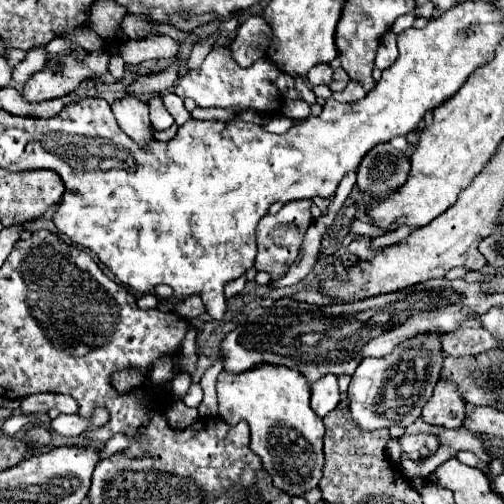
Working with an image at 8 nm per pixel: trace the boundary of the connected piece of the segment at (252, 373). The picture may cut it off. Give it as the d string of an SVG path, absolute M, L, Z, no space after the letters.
M255 366L247 374L227 374L221 372L217 378L218 415L234 426L245 420L251 428L251 450L261 456L265 470L273 476L273 484L291 496L301 496L303 492L317 488L323 468L323 420L309 406L309 382L303 374L287 366Z

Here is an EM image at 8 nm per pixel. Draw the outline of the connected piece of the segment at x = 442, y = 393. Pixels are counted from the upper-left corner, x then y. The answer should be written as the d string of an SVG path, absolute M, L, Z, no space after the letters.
M439 380L433 390L433 396L427 400L423 408L421 418L427 424L443 428L461 428L465 414L467 414L467 404L457 384Z

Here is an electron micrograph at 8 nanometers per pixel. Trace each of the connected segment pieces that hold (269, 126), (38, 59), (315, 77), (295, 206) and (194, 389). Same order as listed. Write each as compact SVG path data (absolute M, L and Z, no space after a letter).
M273 116L267 124L263 124L263 130L267 130L267 132L277 132L277 134L283 134L283 132L287 132L289 128L293 126L293 120L289 120L287 116Z
M33 48L27 52L25 60L13 68L13 80L23 84L33 72L39 72L47 62L47 52L43 48Z
M319 64L319 66L313 66L307 74L307 80L317 86L317 84L331 84L331 78L333 78L333 68L331 64Z
M293 200L293 202L287 202L275 216L267 214L259 220L255 268L265 270L271 276L271 282L277 282L279 278L283 278L289 272L291 264L295 262L299 248L301 248L301 242L303 242L303 236L313 222L311 206L313 206L311 200Z
M193 384L189 388L189 392L183 396L183 402L187 406L193 406L193 408L197 408L201 404L201 400L203 400L203 388L201 388L201 384Z

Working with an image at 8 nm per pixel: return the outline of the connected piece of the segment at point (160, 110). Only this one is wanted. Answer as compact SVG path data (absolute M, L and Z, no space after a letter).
M153 96L149 98L149 110L151 110L151 124L153 124L153 130L165 130L173 124L173 116L167 112L167 108L163 106L161 98L159 96Z

